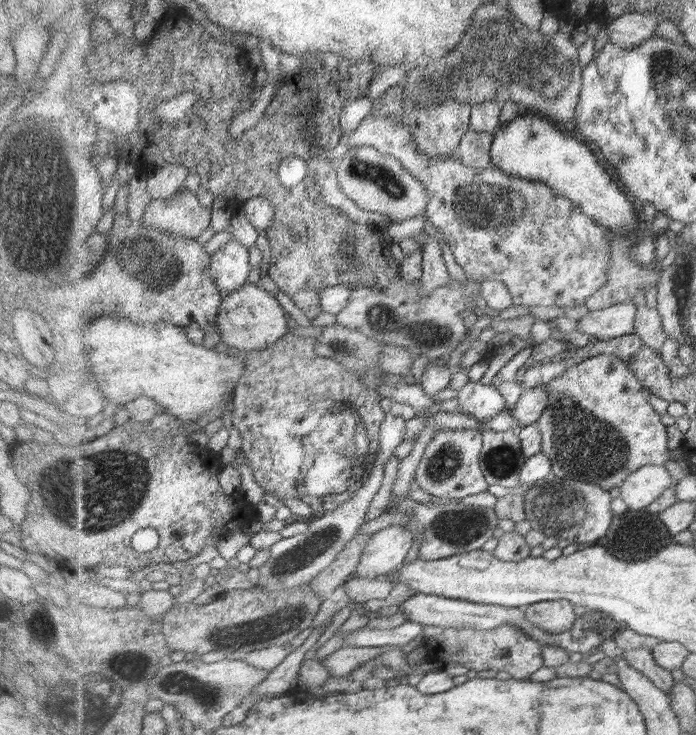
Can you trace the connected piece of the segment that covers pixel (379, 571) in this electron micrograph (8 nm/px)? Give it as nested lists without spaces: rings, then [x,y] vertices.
[[[389,525],[374,533],[355,574],[361,578],[383,579],[387,574],[399,572],[407,554],[415,546],[413,532],[401,525]]]

